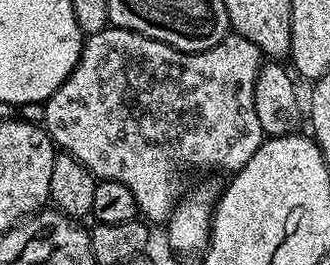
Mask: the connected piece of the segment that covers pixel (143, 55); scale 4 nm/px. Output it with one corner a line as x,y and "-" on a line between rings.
107,27
98,33
89,34
83,40
82,54
78,57
76,67
66,76
62,86
44,103
46,106
44,128
55,146
61,152
72,155
77,161
84,163
84,167
88,167
88,171
95,179
124,183
124,187
128,187
128,191
132,191
138,204
139,214
147,222
162,221
161,223
166,223
169,222
174,208
187,192
186,173
192,172
193,169
240,170
244,167
244,163
248,163
248,159
252,159
252,155
256,155
256,151
262,146
264,134
260,127
260,119
256,119
254,96
256,95
256,79
263,64
264,55
258,50
256,43
250,43
248,39
244,39
233,31
227,33
223,41
216,43
216,47
208,47
208,51
180,53
170,45
140,35
131,29

